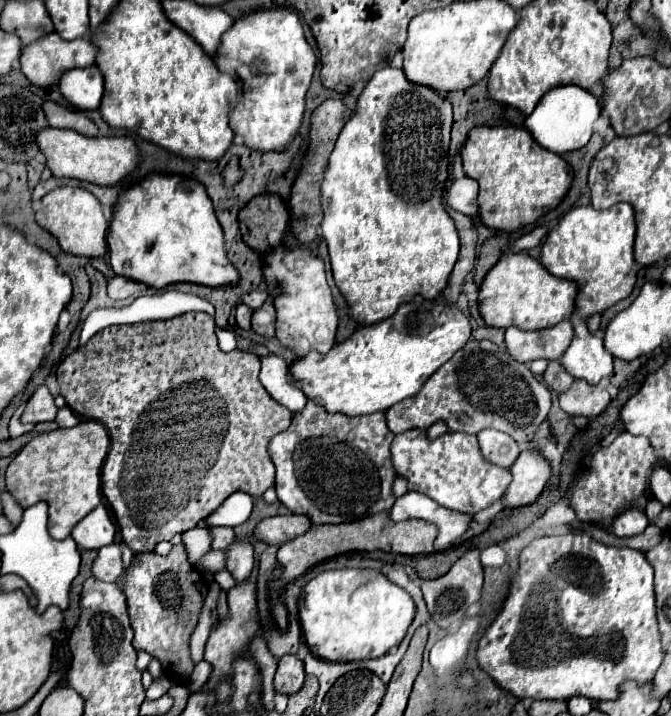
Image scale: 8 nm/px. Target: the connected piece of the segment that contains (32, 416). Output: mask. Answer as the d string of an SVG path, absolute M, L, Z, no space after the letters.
M41 385L35 395L29 399L27 409L23 413L25 423L41 423L41 421L53 421L57 415L57 407L53 403L53 395L45 385Z

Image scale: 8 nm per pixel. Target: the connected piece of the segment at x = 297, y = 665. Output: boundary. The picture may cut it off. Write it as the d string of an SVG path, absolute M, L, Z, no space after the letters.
M295 655L281 657L279 665L277 665L277 673L275 673L275 691L293 695L299 691L303 681L305 681L303 661Z

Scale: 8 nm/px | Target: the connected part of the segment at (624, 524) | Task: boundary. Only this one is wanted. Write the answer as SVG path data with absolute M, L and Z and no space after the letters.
M629 507L621 515L617 515L617 519L613 519L611 533L615 537L631 537L637 533L643 533L647 525L649 525L649 519L645 511L639 507Z

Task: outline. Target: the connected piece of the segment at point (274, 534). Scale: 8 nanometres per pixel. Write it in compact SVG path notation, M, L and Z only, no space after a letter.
M277 515L263 519L257 529L255 537L265 541L267 545L283 545L311 527L311 519L303 515Z

